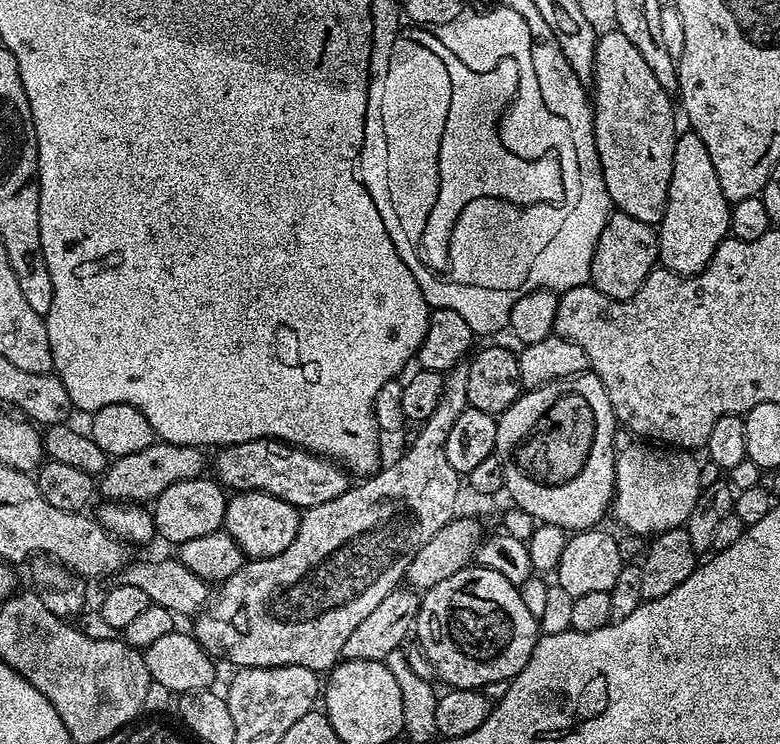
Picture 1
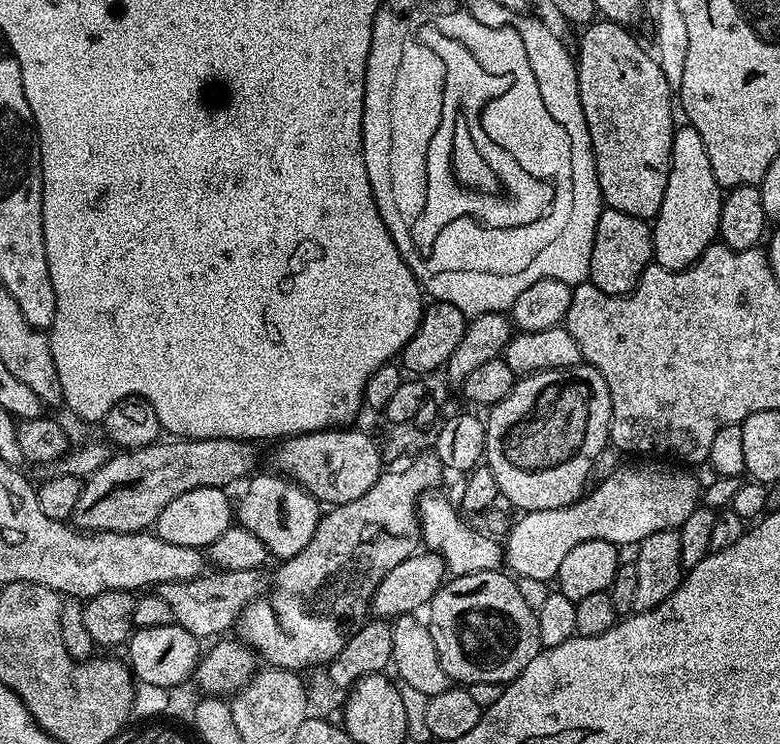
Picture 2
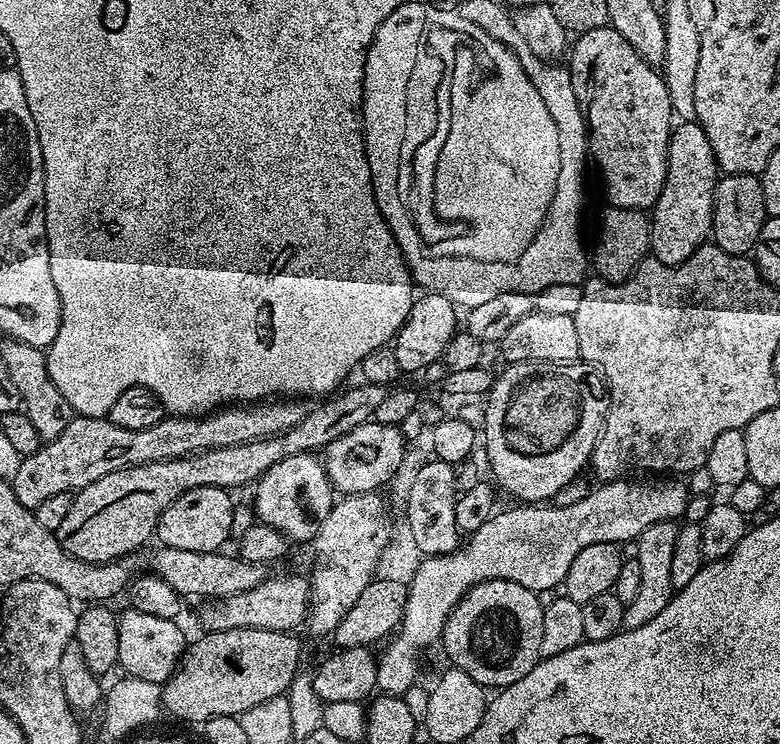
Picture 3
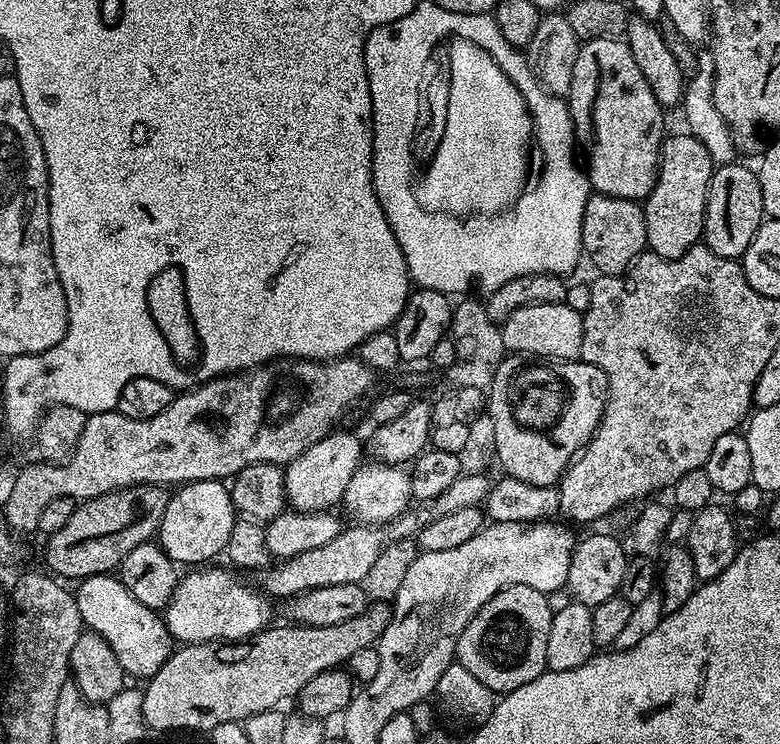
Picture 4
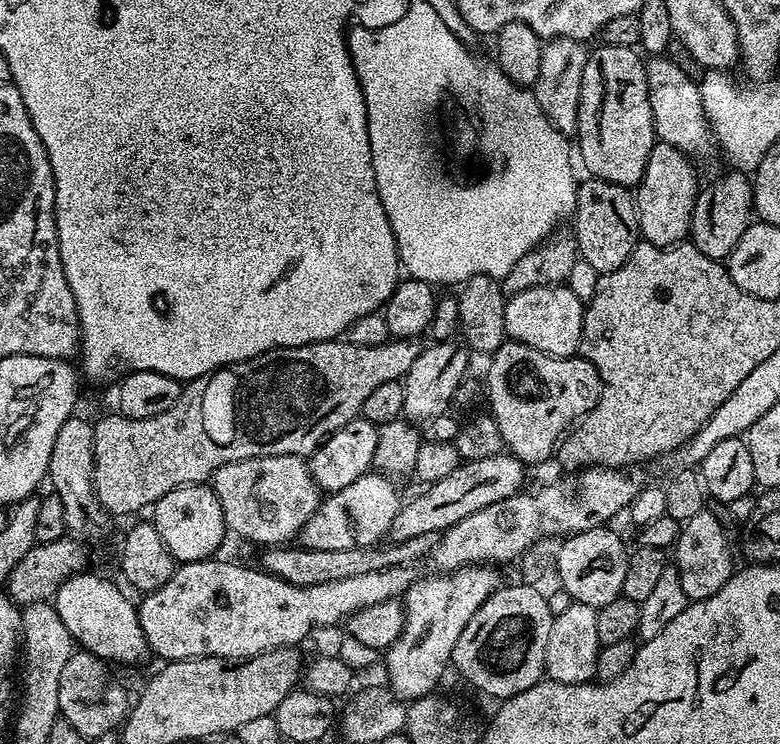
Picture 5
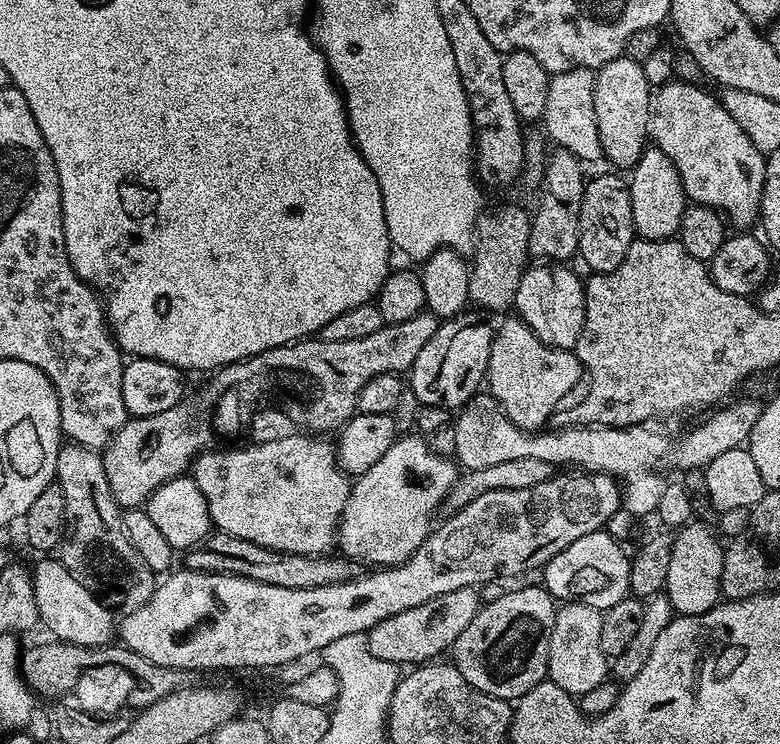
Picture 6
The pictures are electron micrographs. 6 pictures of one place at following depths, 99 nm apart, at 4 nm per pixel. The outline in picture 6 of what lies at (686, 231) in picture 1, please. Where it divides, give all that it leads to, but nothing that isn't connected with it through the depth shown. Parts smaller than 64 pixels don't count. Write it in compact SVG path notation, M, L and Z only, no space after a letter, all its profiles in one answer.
M645 147L639 162L633 164L630 169L628 189L630 206L634 210L634 226L639 239L671 240L679 233L686 207L682 178L678 178L674 162L670 162L670 158L666 158L666 154L662 154L660 148Z

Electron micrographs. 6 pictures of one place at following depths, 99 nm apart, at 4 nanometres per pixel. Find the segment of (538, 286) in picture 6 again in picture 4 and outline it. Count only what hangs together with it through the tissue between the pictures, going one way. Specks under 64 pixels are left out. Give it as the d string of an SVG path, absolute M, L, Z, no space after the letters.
M567 302L563 304L527 304L510 314L499 325L502 342L509 353L525 358L543 358L548 362L580 360L584 317Z

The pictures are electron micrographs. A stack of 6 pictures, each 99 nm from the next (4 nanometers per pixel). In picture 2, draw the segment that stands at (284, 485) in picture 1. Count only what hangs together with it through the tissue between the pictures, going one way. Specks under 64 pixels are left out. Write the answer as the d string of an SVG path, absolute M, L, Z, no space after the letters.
M337 426L323 432L301 432L299 436L287 437L281 443L284 445L272 456L273 462L276 463L275 471L301 484L324 506L345 504L354 502L354 498L362 498L362 494L366 494L366 490L370 490L370 486L374 486L374 482L378 482L382 474L381 445L376 440L372 441L366 433L355 432L354 429L352 426Z

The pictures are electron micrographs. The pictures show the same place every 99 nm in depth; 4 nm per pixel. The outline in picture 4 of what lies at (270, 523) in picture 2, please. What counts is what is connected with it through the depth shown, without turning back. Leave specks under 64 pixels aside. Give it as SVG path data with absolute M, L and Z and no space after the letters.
M333 430L310 446L283 469L284 499L297 512L326 512L335 509L346 494L350 478L362 463L362 440L352 432Z

